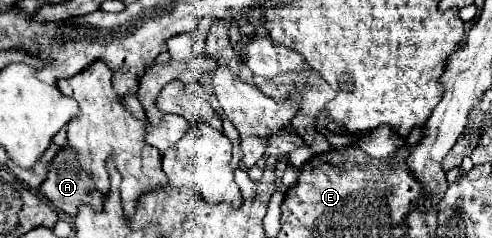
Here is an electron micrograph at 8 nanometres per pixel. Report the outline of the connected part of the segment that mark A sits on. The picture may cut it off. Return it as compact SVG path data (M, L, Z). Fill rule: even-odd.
M70 147L60 151L56 155L56 159L52 161L52 169L50 169L46 181L40 185L40 193L54 205L54 209L64 211L70 217L76 217L80 205L90 205L94 211L102 211L102 201L100 201L102 195L96 193L96 187L94 187L90 175L86 171L82 171L82 167L76 159L76 153Z

